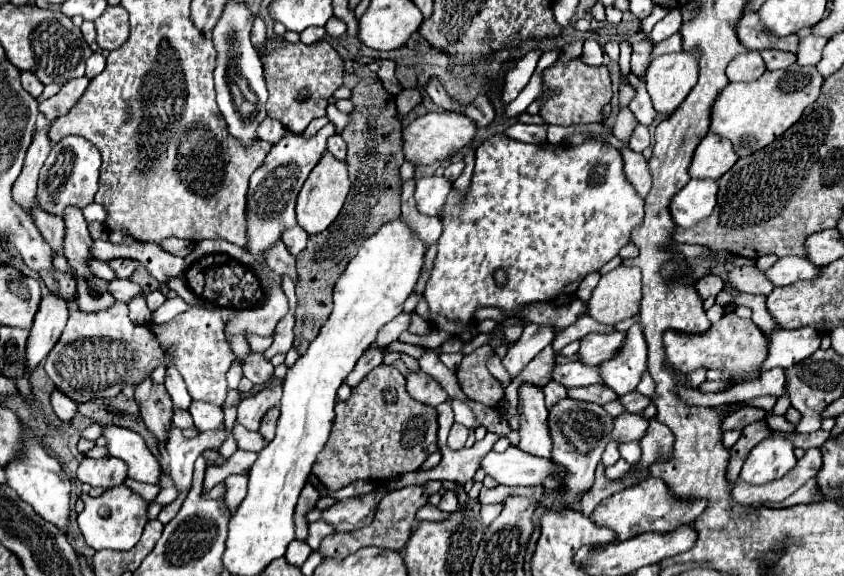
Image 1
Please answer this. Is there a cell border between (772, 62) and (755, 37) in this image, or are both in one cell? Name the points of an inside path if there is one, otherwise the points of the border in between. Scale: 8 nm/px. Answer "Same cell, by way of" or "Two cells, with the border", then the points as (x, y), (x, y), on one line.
Two cells, with the border (760, 51), (768, 49), (777, 49), (796, 53)

